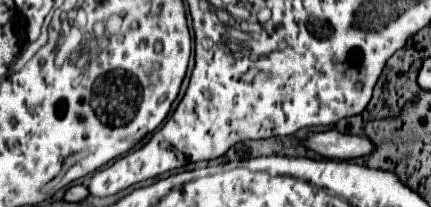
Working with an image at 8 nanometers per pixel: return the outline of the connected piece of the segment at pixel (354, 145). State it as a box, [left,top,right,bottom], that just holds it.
[307,130,375,160]

